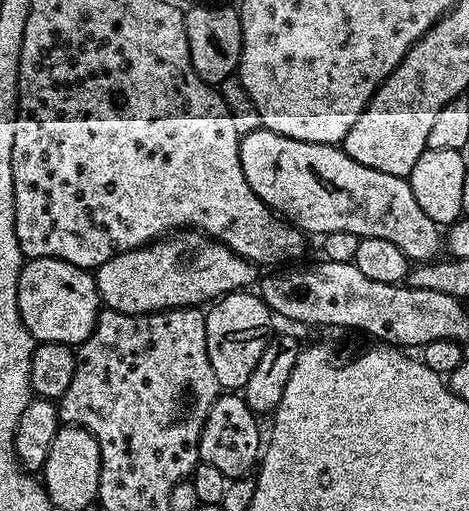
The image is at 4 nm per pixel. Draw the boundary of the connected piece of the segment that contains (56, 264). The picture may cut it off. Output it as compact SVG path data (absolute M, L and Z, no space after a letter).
M34 257L21 264L18 275L18 311L22 315L22 323L37 342L53 341L73 347L81 345L90 331L94 331L101 308L96 278L89 270L79 269L77 265L53 257Z

